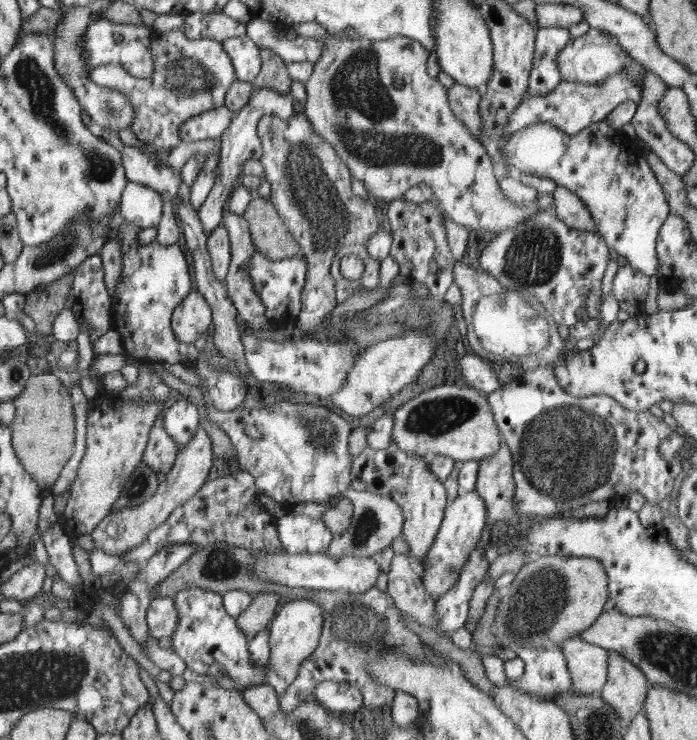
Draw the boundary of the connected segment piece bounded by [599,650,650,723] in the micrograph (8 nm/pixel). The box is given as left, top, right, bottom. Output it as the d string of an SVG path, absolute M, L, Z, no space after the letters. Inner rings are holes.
M609 651L609 678L599 696L623 721L629 723L645 709L649 688L649 681L639 667L617 651Z

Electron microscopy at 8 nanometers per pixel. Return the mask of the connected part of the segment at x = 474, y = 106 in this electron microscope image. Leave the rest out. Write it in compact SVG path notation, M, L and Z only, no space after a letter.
M454 84L448 91L448 100L452 105L453 114L457 116L465 126L469 128L469 132L477 139L477 135L481 134L482 122L480 114L480 103L482 93L469 87Z

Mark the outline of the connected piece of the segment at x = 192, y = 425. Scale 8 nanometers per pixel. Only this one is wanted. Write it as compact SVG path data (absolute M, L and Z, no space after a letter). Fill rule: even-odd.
M178 396L171 400L164 414L166 433L178 443L178 452L190 444L200 426L196 404Z

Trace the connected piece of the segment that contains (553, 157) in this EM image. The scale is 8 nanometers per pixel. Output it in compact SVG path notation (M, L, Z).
M605 121L590 124L576 135L565 134L561 128L542 122L511 134L505 145L505 164L513 174L526 172L550 178L557 186L576 194L586 204L597 225L598 234L609 243L616 255L624 256L628 264L645 275L659 276L661 264L657 256L657 238L671 214L669 201L653 167L646 159L647 154L636 143L635 137L625 134L621 128L609 126Z

